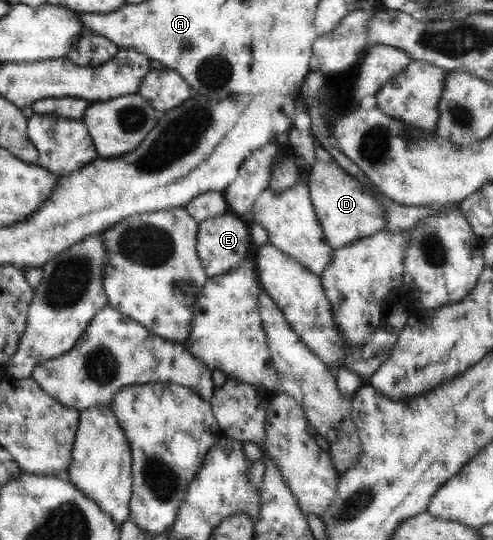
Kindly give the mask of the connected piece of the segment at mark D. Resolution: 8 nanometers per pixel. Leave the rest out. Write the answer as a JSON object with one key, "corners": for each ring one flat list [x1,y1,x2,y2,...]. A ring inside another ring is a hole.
{"corners":[[316,160,307,180,309,196,312,200,314,212,319,220,319,225,323,230,326,242,331,249,344,248,356,239,365,239,384,230,386,221,383,209,380,206,382,203,379,203,379,200,377,200,375,196,371,196,371,192,369,192,365,186,361,186,361,184,357,182,357,178,353,178,353,176,343,170,339,164,335,162,319,162]]}

